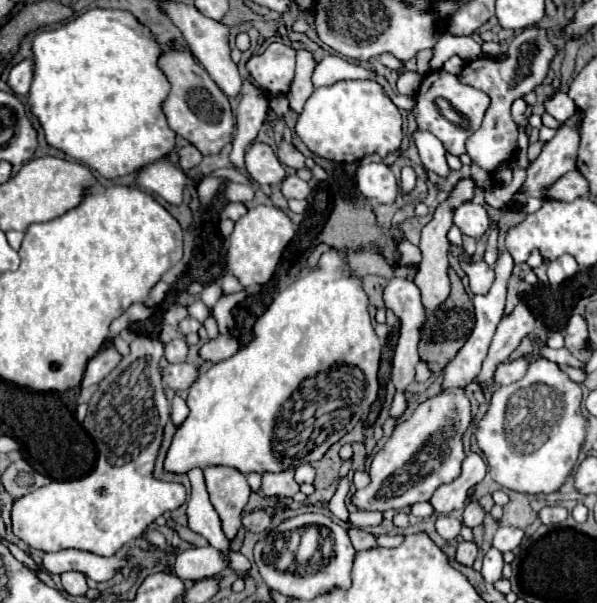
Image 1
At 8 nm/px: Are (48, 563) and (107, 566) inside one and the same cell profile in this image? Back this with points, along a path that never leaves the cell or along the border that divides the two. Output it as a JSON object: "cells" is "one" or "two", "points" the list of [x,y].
{"cells":"one","points":[[80,557]]}

